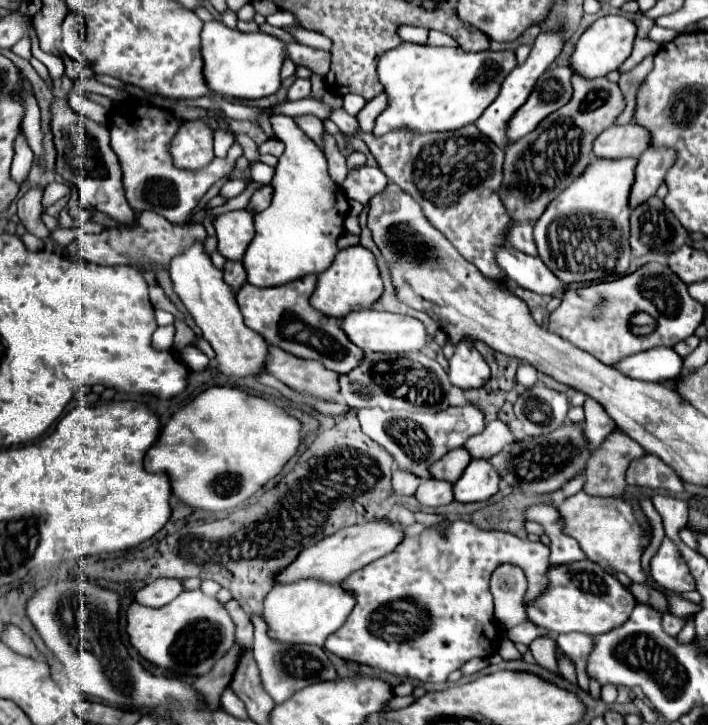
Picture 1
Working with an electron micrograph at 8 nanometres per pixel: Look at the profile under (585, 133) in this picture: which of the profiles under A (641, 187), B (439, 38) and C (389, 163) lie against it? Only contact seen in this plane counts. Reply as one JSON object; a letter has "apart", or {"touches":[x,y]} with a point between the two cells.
{"A":"apart","B":"apart","C":{"touches":[502,184]}}

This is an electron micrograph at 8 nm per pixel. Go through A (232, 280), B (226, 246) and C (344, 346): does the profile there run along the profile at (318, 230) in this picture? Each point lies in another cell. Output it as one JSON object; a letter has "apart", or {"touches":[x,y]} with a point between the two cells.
{"A":{"touches":[245,271]},"B":{"touches":[251,238]},"C":{"touches":[282,283]}}

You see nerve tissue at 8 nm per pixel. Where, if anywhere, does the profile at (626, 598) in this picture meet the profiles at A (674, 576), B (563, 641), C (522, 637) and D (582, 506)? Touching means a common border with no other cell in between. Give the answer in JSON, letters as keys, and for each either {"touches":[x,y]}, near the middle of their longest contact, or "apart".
{"A":"apart","B":{"touches":[574,632]},"C":{"touches":[540,626]},"D":{"touches":[594,562]}}

